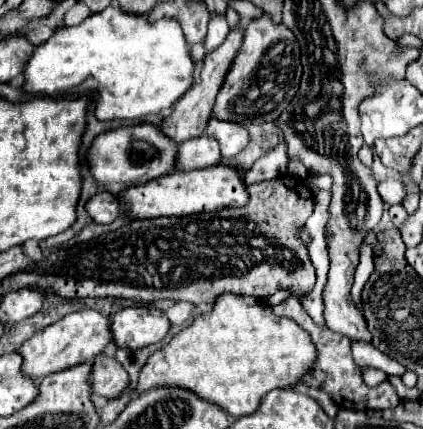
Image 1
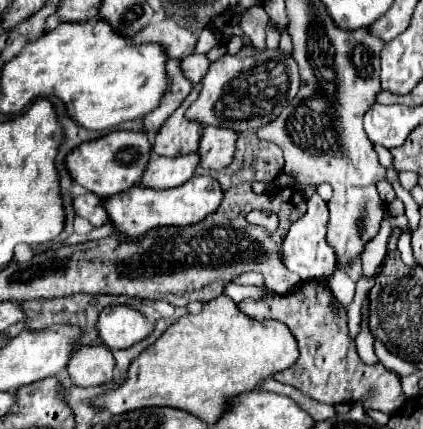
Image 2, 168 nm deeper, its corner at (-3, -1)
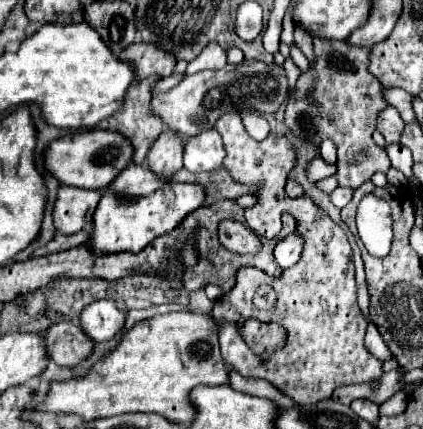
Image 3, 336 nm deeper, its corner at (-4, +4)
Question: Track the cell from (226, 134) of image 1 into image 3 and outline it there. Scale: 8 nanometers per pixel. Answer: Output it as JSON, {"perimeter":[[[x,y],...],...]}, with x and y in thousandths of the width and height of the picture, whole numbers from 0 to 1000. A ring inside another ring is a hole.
{"perimeter":[[[508,301],[480,305],[475,315],[442,324],[433,338],[437,394],[452,403],[504,399],[504,394],[522,389],[527,366],[532,366],[532,347],[522,333],[522,315],[513,315]]]}

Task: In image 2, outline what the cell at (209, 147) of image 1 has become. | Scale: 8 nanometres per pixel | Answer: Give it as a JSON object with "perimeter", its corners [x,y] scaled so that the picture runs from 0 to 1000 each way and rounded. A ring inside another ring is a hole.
{"perimeter":[[[468,354],[411,364],[411,368],[359,368],[350,378],[350,401],[336,410],[336,429],[355,438],[411,438],[444,424],[463,392],[473,387]]]}

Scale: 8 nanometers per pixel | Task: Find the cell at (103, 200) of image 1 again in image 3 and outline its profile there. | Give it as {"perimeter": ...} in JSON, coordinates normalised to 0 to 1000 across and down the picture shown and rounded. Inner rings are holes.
{"perimeter":[[[144,431],[125,473],[125,524],[139,543],[168,548],[215,520],[220,492],[239,464],[239,445],[201,445]]]}

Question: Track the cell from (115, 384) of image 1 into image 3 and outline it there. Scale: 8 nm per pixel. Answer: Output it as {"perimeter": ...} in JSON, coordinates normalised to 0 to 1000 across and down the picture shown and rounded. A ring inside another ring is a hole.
{"perimeter":[[[158,748],[125,753],[102,781],[102,790],[106,790],[106,814],[116,837],[154,855],[182,851],[220,814],[220,795],[187,762]]]}

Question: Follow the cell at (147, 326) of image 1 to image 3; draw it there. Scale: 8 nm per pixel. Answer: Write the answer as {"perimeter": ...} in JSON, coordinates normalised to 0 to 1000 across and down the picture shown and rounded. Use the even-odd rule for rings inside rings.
{"perimeter":[[[248,697],[229,706],[210,706],[191,725],[191,767],[220,795],[253,795],[267,790],[272,776],[296,753],[296,725],[272,716],[272,702]]]}

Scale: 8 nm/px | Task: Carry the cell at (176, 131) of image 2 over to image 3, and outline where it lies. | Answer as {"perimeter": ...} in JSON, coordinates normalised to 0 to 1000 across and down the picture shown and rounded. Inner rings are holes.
{"perimeter":[[[385,305],[352,347],[348,389],[381,417],[404,417],[433,389],[428,343],[433,315],[418,315],[418,305]]]}

